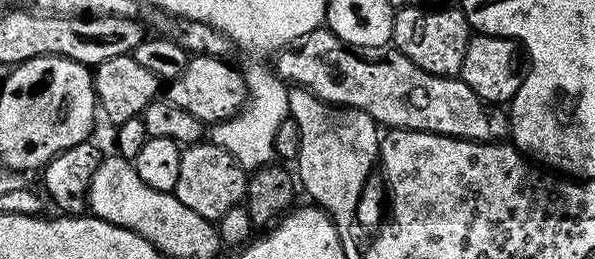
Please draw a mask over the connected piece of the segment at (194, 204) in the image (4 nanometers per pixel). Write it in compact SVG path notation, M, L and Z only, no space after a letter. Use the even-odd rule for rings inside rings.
M213 143L187 145L180 155L180 175L173 195L184 207L196 211L196 215L217 223L224 211L232 211L232 207L245 202L247 178L247 170L224 147Z

